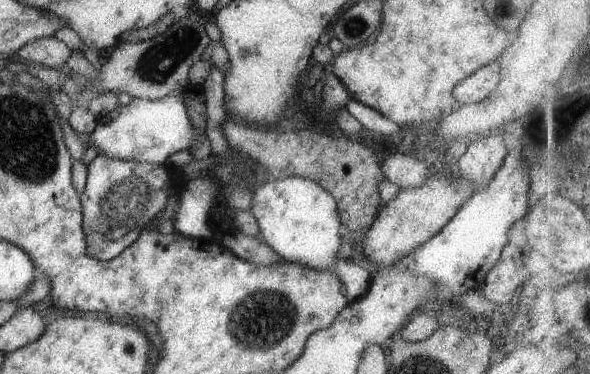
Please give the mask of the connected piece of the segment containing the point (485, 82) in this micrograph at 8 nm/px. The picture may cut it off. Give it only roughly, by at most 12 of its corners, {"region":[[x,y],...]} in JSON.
{"region":[[490,63],[456,83],[460,105],[484,99],[496,87],[498,65]]}

